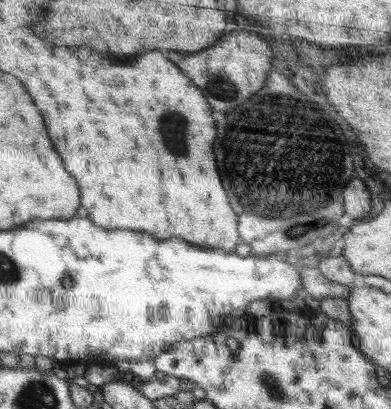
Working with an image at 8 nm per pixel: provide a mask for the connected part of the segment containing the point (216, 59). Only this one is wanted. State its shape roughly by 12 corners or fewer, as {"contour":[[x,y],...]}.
{"contour":[[232,32],[194,54],[166,54],[226,112],[264,88],[270,46]]}

